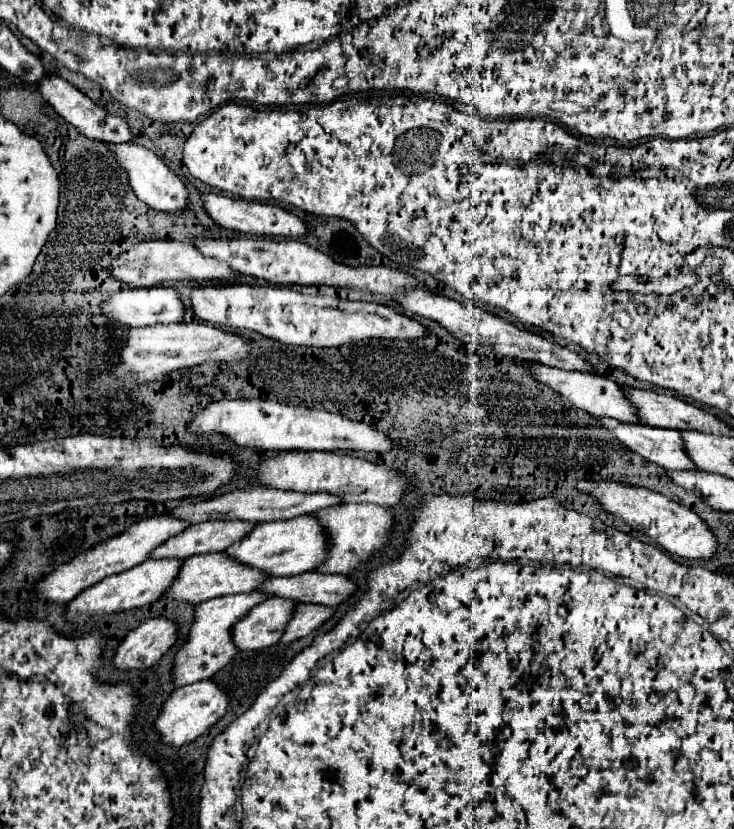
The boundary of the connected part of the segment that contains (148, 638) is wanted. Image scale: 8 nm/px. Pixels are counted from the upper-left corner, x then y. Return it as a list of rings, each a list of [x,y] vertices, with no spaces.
[[[164,616],[142,622],[128,634],[116,650],[116,668],[134,670],[154,666],[178,640],[178,624]]]

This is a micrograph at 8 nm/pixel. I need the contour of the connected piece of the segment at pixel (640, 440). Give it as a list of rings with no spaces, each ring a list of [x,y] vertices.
[[[598,418],[600,424],[616,434],[616,438],[632,452],[666,470],[696,470],[686,450],[682,450],[682,436],[678,430],[652,428],[646,424],[622,424],[612,418]]]

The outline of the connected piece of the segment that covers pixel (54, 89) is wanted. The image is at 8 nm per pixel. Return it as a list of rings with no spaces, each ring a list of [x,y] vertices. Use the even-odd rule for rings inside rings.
[[[46,76],[40,80],[38,84],[38,92],[44,96],[44,100],[66,120],[70,122],[74,128],[78,128],[82,134],[86,134],[88,138],[94,140],[102,140],[102,142],[110,142],[110,144],[124,144],[132,140],[132,130],[130,124],[120,118],[120,116],[112,116],[108,114],[104,108],[96,106],[86,94],[82,94],[76,86],[72,86],[70,82],[62,80],[60,76]]]

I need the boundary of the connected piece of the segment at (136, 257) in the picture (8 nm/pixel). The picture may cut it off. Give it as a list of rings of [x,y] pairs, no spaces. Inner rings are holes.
[[[150,240],[150,242],[136,244],[130,252],[126,252],[118,260],[114,260],[112,276],[118,278],[124,284],[130,284],[130,286],[150,288],[150,286],[158,286],[158,284],[174,282],[174,280],[212,280],[212,282],[224,282],[224,280],[238,278],[238,272],[230,270],[218,258],[204,256],[192,244],[172,242],[172,240]]]

